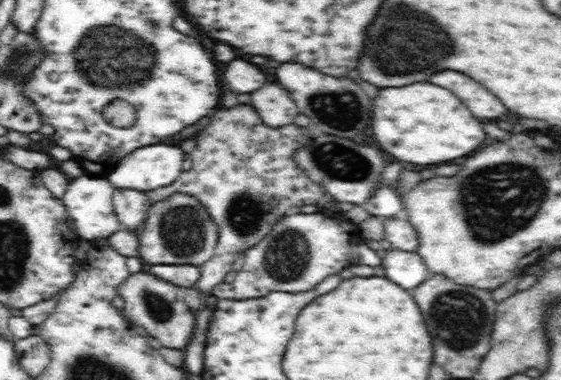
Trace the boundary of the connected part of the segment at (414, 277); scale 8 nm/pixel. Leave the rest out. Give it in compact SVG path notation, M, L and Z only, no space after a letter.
M390 250L382 254L385 276L404 289L418 287L430 277L430 271L416 252Z

